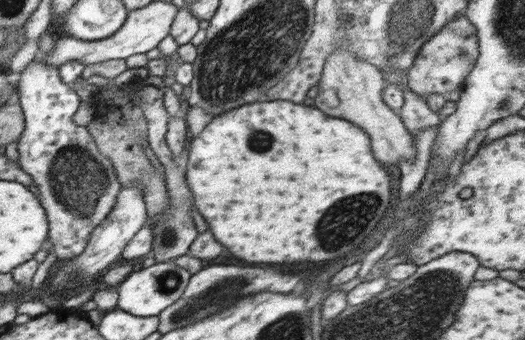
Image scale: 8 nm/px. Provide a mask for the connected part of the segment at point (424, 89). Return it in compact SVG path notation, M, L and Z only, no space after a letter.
M465 16L454 18L419 50L413 65L406 72L406 86L411 86L410 91L419 94L423 100L428 94L446 97L465 83L467 75L475 66L475 58L478 58L478 38L474 25Z

